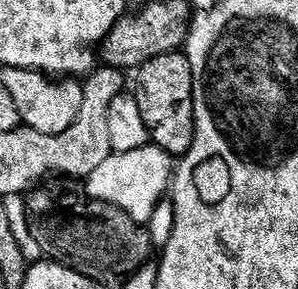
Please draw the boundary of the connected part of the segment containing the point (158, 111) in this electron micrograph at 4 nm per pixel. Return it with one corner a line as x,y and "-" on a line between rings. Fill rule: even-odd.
176,51
156,55
137,70
137,96
151,141
172,158
182,158
195,138
195,104
193,103
193,71
186,52

